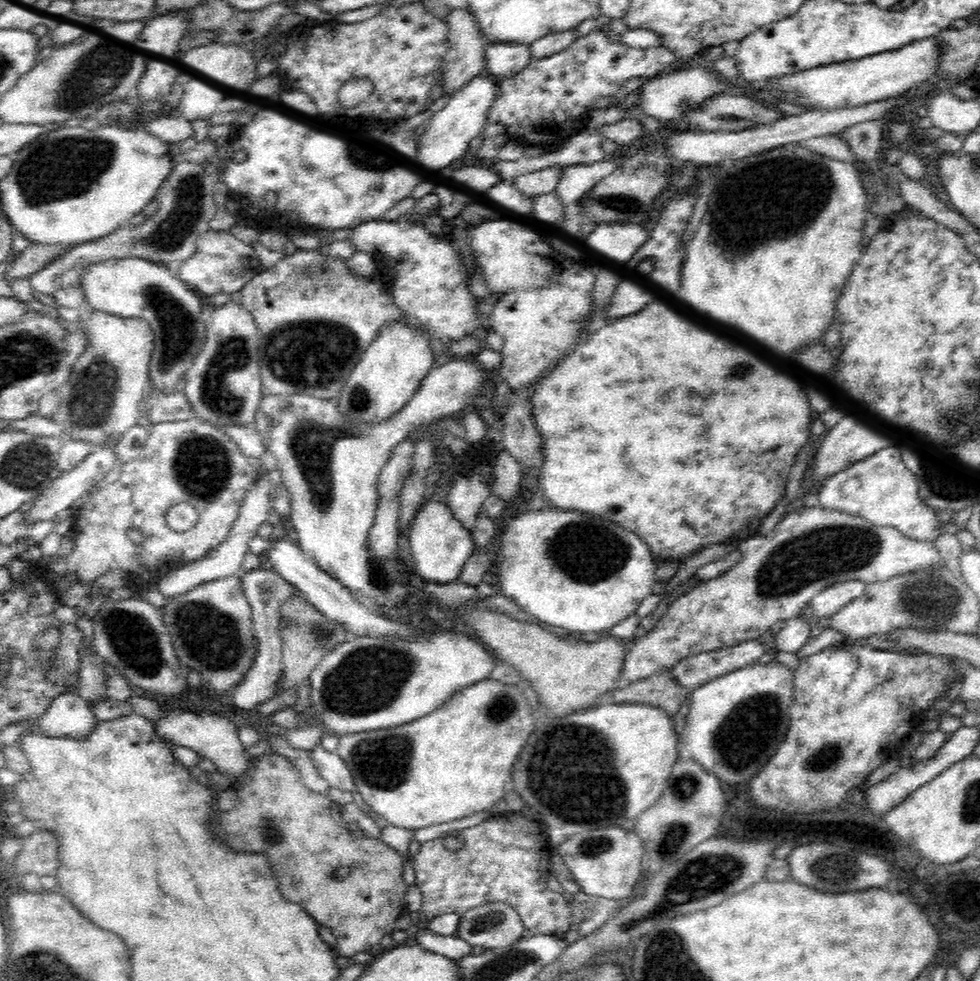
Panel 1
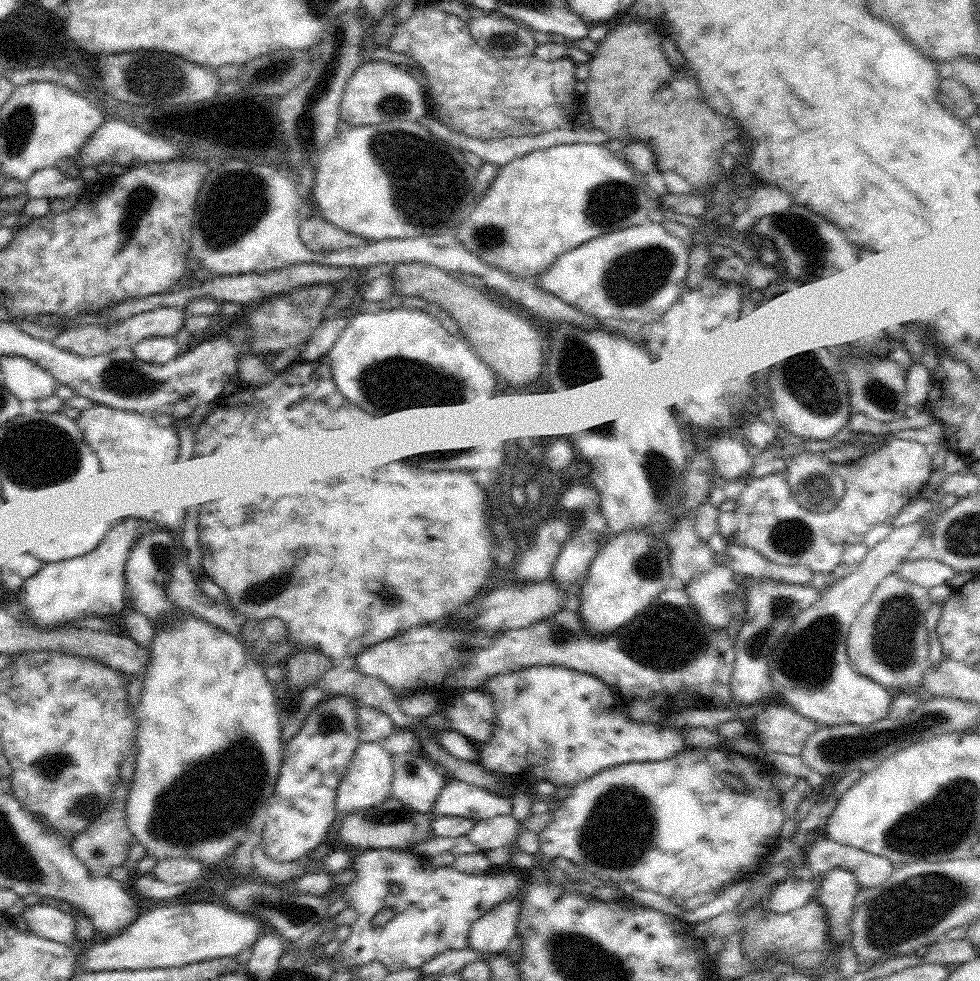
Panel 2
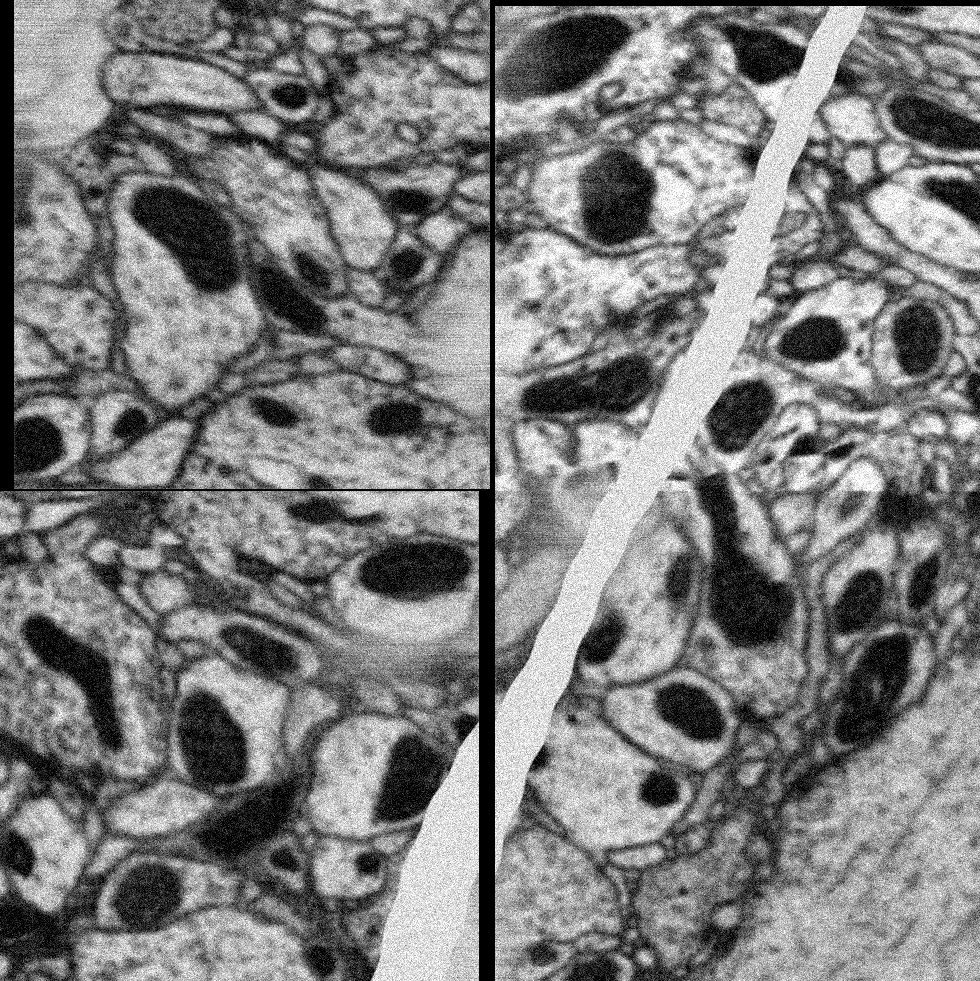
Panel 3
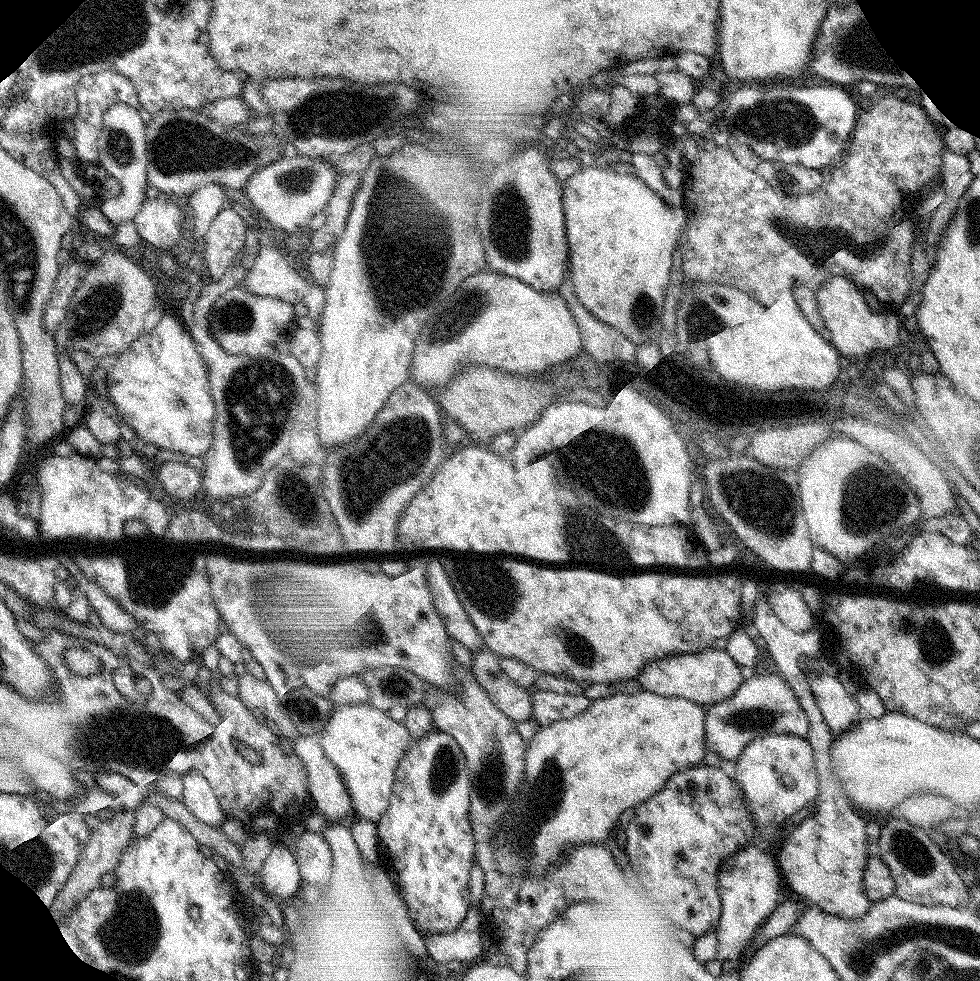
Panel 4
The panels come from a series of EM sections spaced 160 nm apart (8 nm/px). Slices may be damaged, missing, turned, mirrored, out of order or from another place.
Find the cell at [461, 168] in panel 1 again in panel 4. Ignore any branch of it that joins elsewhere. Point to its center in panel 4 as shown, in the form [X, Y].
[259, 695]

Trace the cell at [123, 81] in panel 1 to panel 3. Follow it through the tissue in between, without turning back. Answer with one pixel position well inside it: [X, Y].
[942, 136]

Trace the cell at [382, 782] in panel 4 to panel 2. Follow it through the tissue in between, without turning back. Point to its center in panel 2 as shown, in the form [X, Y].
[369, 779]

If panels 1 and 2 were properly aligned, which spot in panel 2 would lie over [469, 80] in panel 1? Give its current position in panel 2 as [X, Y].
[504, 937]

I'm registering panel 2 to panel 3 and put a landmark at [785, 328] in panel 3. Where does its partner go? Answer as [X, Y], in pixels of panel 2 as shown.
[766, 671]

